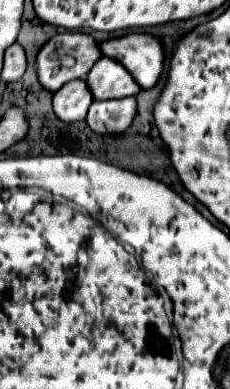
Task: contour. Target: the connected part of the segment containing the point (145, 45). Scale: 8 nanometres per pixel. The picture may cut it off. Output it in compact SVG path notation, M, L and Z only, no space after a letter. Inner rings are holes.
M127 34L99 44L101 54L121 62L141 88L151 88L163 72L163 48L147 34Z

